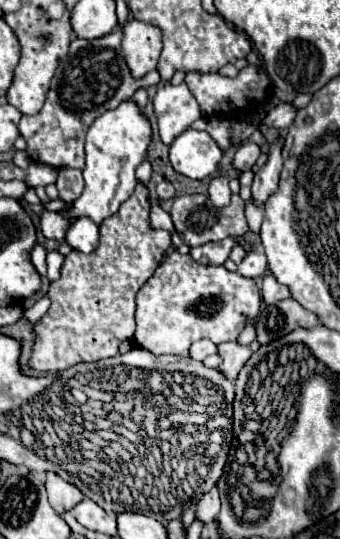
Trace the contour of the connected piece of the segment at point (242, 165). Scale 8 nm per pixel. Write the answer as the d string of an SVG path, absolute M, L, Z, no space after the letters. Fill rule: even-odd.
M244 143L244 145L240 145L238 151L236 151L236 155L234 155L234 161L232 161L236 173L248 171L248 169L256 163L258 155L260 155L260 147L258 147L258 145L254 145L254 143Z

